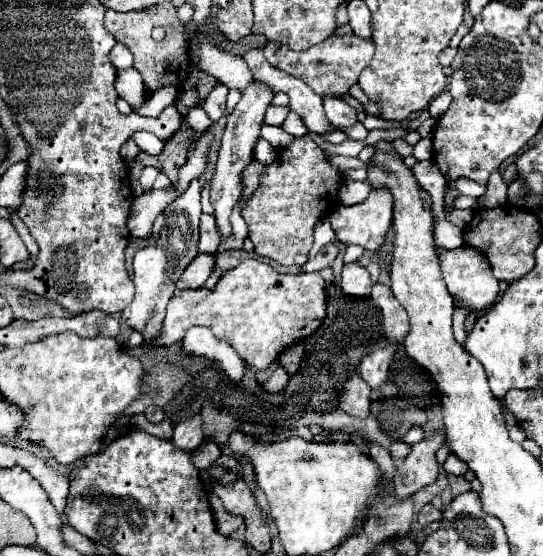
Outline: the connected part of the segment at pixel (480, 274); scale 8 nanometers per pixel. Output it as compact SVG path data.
M435 245L435 251L441 261L441 271L447 281L447 289L453 295L453 299L461 303L461 307L469 311L483 311L495 303L499 287L497 287L497 279L493 277L493 271L489 267L489 259L485 257L485 253L473 247L465 247L465 245L457 249L443 249Z

